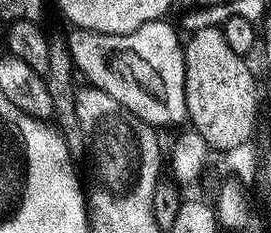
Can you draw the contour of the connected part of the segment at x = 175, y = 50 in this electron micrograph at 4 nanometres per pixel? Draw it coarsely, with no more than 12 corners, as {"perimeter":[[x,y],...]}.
{"perimeter":[[164,18],[121,36],[73,27],[75,71],[93,89],[134,87],[144,63],[153,126],[185,123],[184,44]]}

